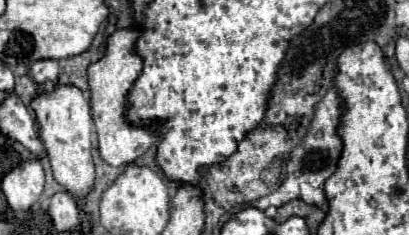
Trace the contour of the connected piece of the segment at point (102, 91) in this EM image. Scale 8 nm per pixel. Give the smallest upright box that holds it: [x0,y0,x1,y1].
[88,27,158,165]

